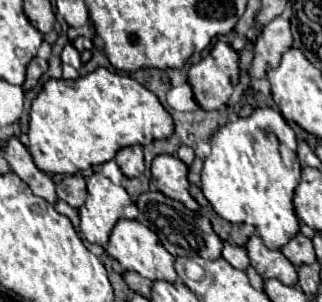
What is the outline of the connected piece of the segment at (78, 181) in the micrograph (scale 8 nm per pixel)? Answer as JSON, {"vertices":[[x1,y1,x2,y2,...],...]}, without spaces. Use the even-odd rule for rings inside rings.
{"vertices":[[67,175,57,183,57,197,67,201,71,207,81,207,87,199,85,179,81,175]]}

